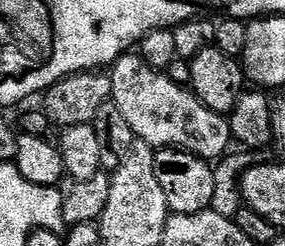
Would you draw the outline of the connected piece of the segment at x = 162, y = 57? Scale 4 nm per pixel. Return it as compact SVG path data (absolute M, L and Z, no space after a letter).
M161 29L152 32L140 41L139 53L143 60L133 56L137 54L126 54L120 56L111 66L111 90L113 99L111 103L123 114L127 126L131 126L134 137L142 144L148 144L154 150L162 148L177 148L181 152L189 152L197 156L200 160L217 162L230 151L231 133L229 130L229 121L220 112L212 112L209 108L201 105L201 100L194 96L189 88L175 86L171 78L167 78L161 72L169 68L171 62L176 59L175 38L170 29Z

